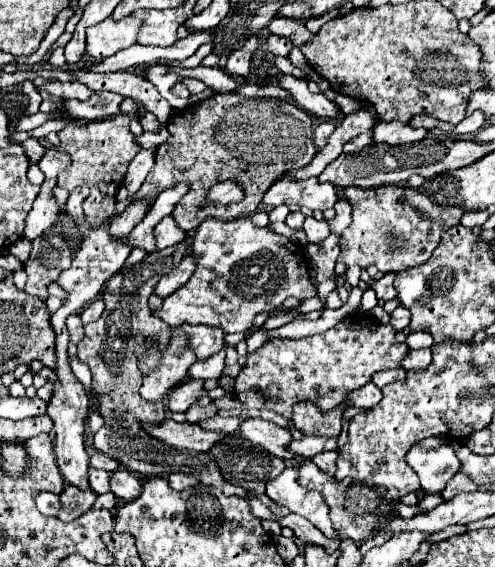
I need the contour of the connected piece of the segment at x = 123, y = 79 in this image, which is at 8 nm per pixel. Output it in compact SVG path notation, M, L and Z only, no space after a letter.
M77 71L75 79L85 83L93 91L113 91L123 97L131 97L135 103L139 103L145 111L151 111L161 125L165 125L171 117L171 105L167 99L161 97L157 87L143 79L141 75L121 71L121 73L83 73Z

